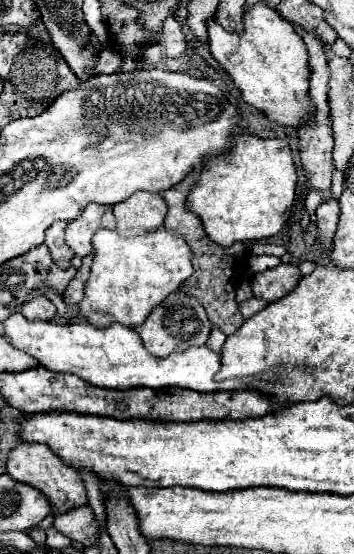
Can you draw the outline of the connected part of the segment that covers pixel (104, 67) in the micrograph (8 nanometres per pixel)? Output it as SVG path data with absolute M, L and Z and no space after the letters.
M104 49L99 56L97 64L91 68L91 74L112 74L119 72L121 55L117 50Z

